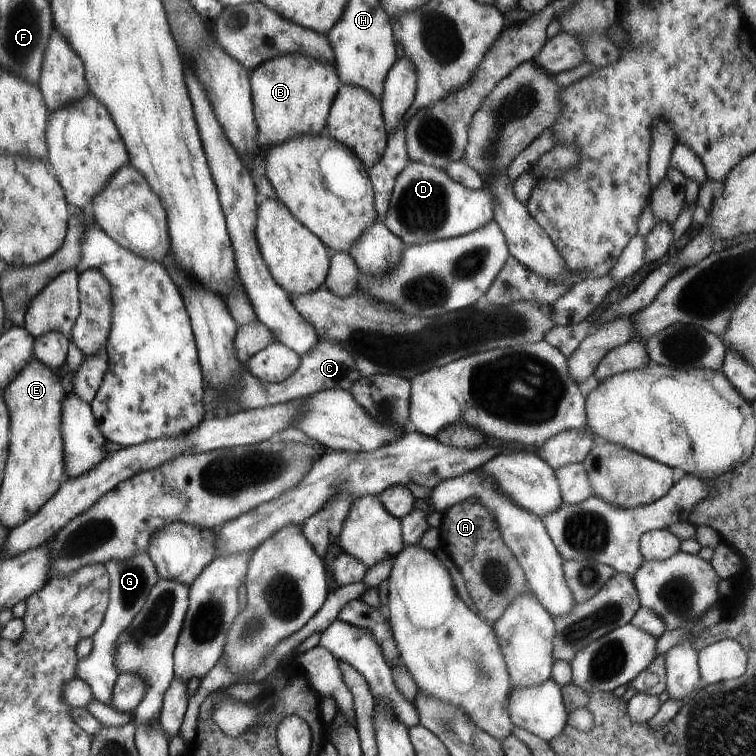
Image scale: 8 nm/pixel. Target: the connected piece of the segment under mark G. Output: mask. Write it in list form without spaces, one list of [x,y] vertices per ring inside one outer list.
[[[138,551],[125,561],[110,558],[103,563],[109,577],[109,602],[102,625],[92,636],[94,649],[90,656],[79,660],[76,679],[84,680],[94,694],[94,699],[111,705],[112,692],[121,674],[116,664],[120,636],[128,629],[135,617],[143,610],[152,588],[161,580],[156,566],[146,551]]]

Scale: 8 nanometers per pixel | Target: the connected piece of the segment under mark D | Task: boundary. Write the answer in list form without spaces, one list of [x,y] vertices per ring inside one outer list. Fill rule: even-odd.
[[[409,161],[408,165],[398,174],[394,192],[392,192],[389,202],[390,207],[386,219],[387,228],[406,245],[463,236],[485,226],[495,216],[495,195],[491,193],[490,189],[466,189],[466,186],[450,179],[442,169],[415,161]]]

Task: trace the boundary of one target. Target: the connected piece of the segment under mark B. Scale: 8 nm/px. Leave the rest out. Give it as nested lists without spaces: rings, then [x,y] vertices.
[[[301,53],[279,55],[254,68],[250,84],[258,132],[262,132],[270,144],[284,142],[298,132],[324,133],[332,100],[340,88],[338,72],[332,64]]]

